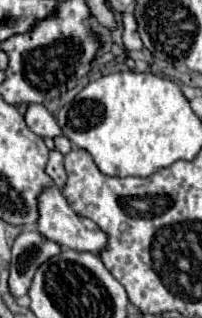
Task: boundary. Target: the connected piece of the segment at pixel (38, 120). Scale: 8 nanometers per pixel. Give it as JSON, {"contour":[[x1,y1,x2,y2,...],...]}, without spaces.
{"contour":[[33,104,33,106,27,108,25,122,27,122,27,128,31,132,35,132,37,136,41,136,41,138,57,138,57,136,61,136,61,128,57,126,55,118,41,104]]}

